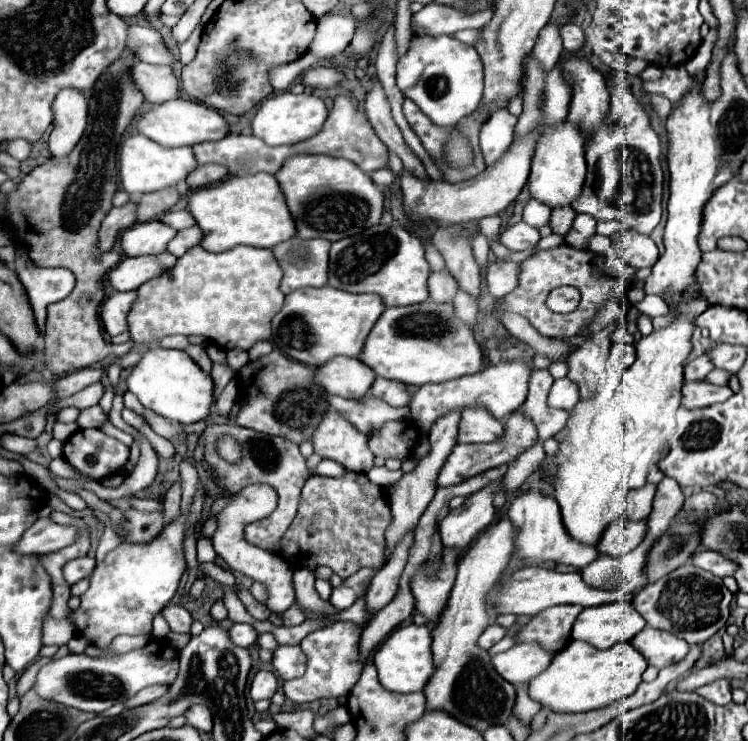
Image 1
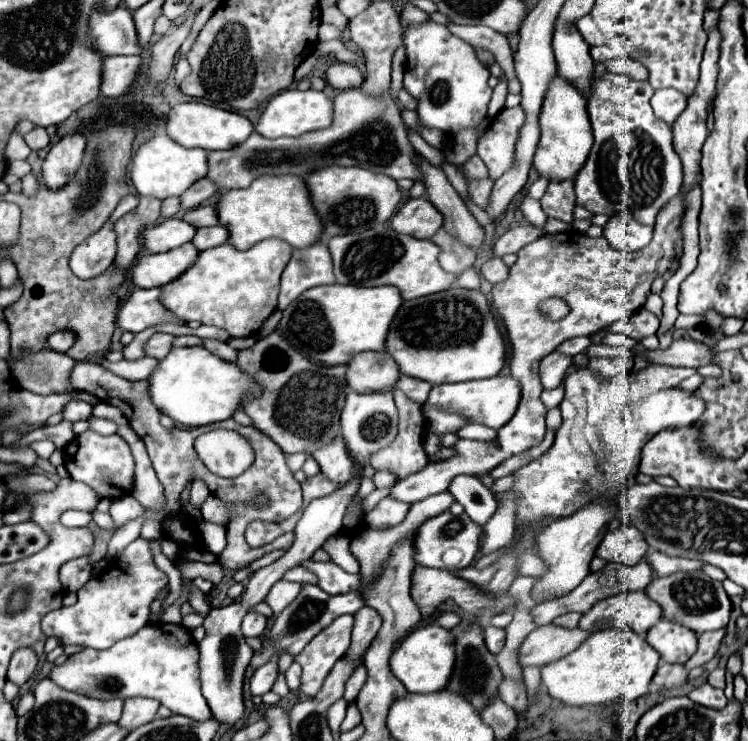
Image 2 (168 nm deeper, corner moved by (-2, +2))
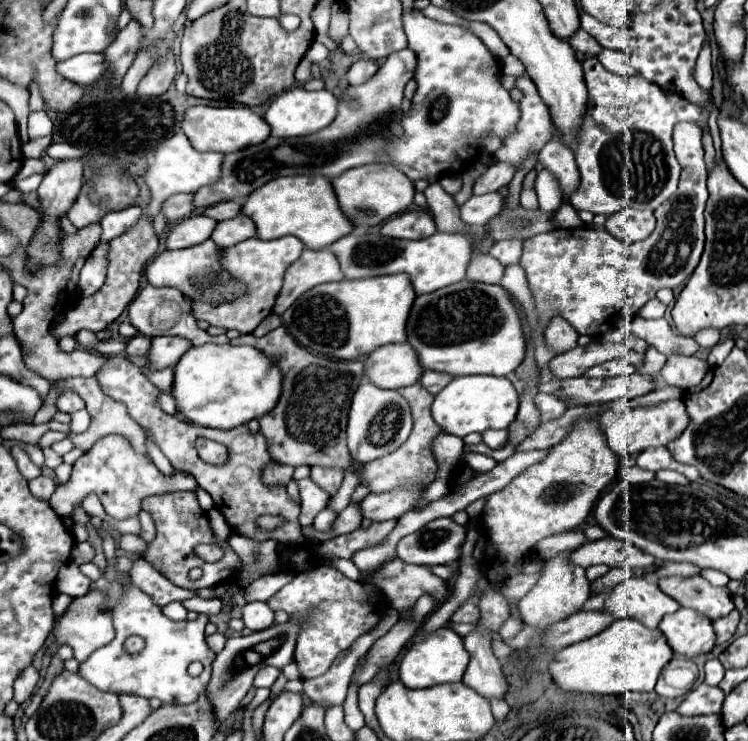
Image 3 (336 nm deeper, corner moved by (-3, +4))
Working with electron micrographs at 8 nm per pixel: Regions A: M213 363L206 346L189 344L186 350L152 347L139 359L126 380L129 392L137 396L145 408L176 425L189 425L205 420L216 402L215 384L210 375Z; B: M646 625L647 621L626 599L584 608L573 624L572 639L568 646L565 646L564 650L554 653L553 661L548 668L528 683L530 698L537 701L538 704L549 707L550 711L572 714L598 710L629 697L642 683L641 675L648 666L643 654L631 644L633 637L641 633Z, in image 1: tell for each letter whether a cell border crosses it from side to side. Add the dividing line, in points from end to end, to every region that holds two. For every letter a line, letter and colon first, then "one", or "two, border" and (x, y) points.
A: two, border (186, 350), (186, 353), (204, 371), (209, 373)
B: two, border (572, 639), (583, 639), (601, 649), (608, 648), (620, 641), (630, 641)

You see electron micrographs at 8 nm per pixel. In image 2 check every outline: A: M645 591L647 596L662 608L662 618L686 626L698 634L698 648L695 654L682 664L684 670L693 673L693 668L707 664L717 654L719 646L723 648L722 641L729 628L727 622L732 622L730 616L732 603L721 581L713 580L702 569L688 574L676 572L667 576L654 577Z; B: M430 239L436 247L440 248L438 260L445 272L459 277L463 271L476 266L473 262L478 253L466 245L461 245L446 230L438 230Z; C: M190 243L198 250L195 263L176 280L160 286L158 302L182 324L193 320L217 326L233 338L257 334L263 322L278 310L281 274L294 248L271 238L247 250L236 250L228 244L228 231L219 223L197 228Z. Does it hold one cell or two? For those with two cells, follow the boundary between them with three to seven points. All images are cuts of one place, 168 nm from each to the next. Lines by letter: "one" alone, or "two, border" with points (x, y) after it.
A: two, border (726, 629), (709, 630), (698, 635)
B: one
C: two, border (227, 242), (225, 241), (198, 251)

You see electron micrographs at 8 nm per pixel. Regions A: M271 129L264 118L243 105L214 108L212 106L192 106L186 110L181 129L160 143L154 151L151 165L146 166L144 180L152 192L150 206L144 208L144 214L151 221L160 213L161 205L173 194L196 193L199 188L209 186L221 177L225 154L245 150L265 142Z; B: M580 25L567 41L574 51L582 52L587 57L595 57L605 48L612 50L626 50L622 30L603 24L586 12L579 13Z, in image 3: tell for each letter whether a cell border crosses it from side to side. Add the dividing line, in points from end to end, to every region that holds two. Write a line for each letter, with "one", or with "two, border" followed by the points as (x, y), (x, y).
A: two, border (180, 130), (196, 149), (200, 151), (216, 151), (223, 155)
B: two, border (581, 26), (592, 38), (603, 48)

